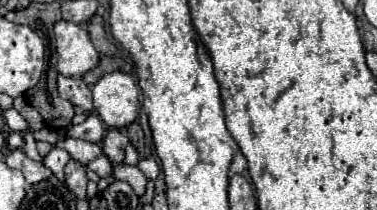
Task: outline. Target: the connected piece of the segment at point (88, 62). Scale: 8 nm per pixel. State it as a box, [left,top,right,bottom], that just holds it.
[55,21,99,77]

